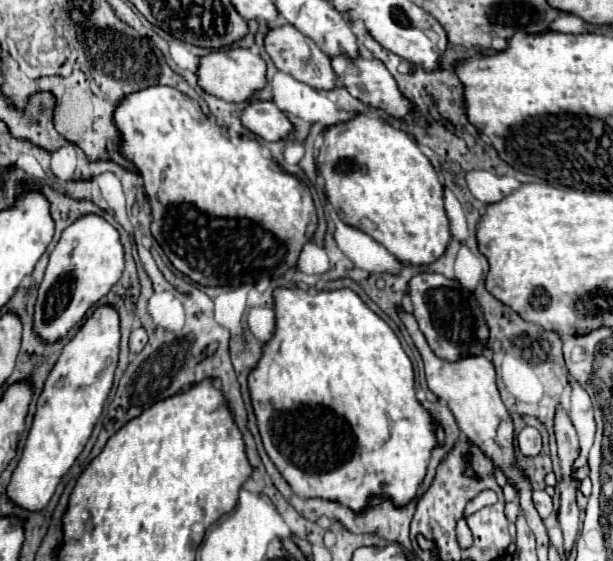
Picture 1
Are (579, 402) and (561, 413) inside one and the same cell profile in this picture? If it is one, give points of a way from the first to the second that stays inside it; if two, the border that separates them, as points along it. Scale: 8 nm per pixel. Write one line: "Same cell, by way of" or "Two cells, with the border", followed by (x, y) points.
Two cells, with the border (568, 408), (570, 419), (572, 420), (572, 423), (574, 424), (574, 427), (577, 431), (580, 448), (578, 458), (574, 461), (573, 464), (574, 474)

